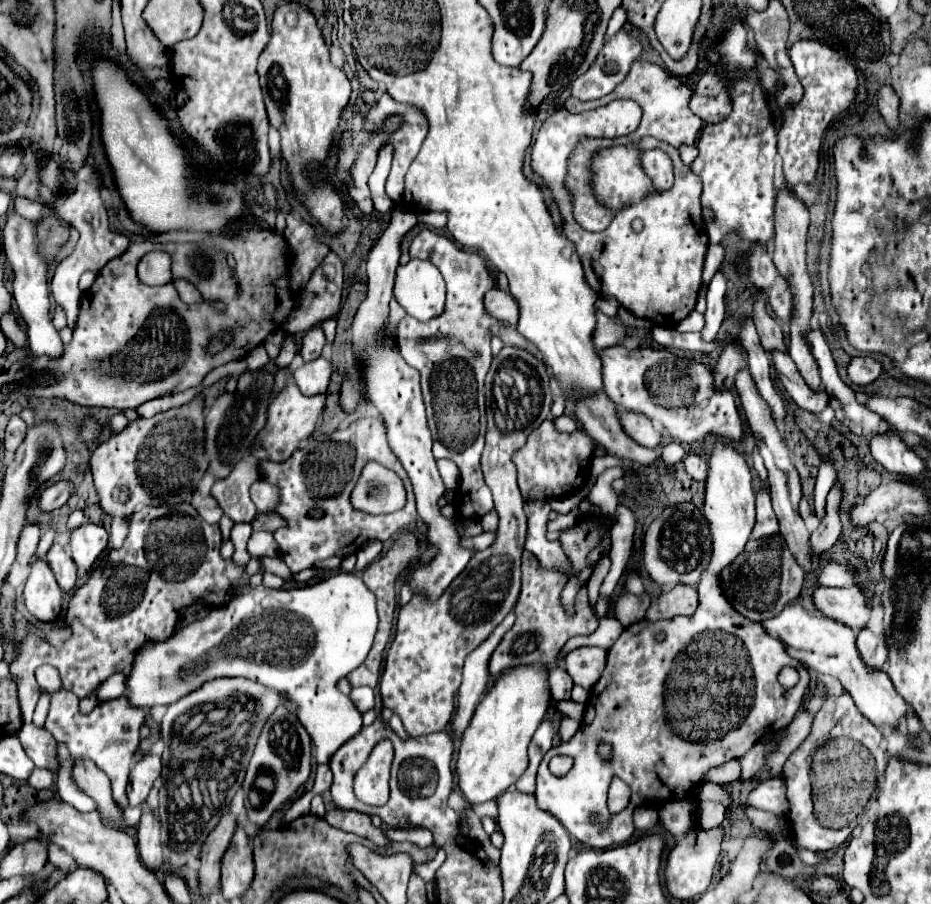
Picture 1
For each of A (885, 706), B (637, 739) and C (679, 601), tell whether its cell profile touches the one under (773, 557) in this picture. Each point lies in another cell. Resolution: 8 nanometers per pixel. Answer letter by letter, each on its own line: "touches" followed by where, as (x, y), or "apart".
A: touches (779, 613)
B: touches (725, 593)
C: apart

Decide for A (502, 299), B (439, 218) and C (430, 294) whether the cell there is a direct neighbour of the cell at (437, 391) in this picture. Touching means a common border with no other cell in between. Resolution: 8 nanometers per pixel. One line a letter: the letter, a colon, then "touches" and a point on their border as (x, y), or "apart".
A: touches (483, 299)
B: touches (432, 228)
C: touches (444, 285)

